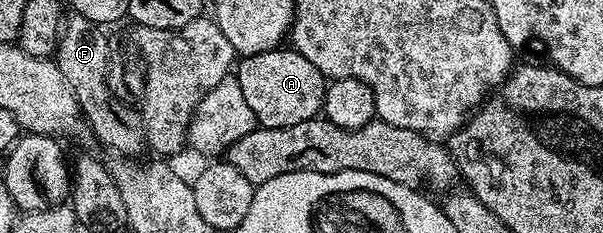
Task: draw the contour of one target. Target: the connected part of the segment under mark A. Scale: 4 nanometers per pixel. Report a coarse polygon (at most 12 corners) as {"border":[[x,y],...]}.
{"border":[[284,46],[235,78],[262,127],[318,118],[325,75]]}

